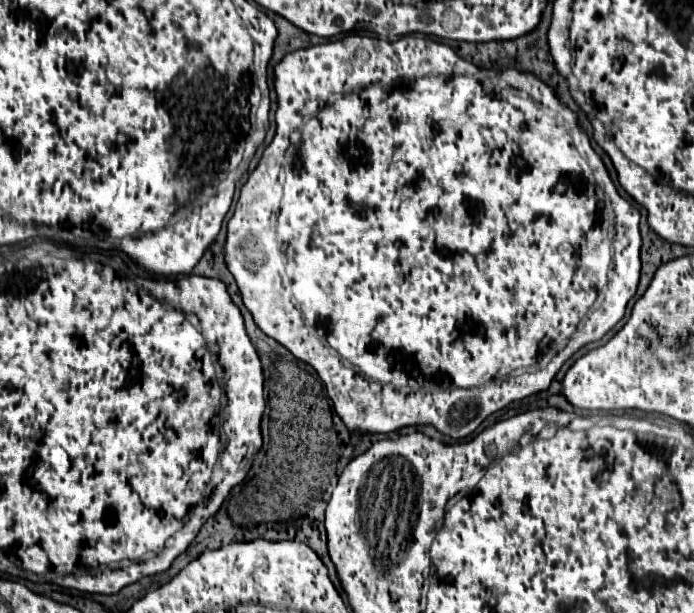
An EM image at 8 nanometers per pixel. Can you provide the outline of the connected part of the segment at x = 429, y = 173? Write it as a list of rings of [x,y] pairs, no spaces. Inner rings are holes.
[[[349,34],[341,40],[285,56],[275,66],[275,90],[279,98],[275,114],[277,134],[241,188],[241,198],[229,220],[225,260],[257,326],[283,344],[297,360],[317,370],[335,404],[335,412],[349,430],[393,432],[411,424],[433,424],[445,436],[465,438],[489,414],[503,410],[513,400],[547,390],[567,358],[585,344],[601,340],[623,318],[627,302],[637,292],[641,274],[639,210],[617,194],[601,158],[591,148],[587,134],[579,128],[577,114],[565,108],[553,88],[533,74],[503,70],[499,76],[493,70],[481,70],[459,58],[447,44],[427,38],[405,36],[389,42]],[[583,144],[589,144],[589,152],[581,152]],[[255,238],[257,242],[261,238],[261,242],[257,244]]]

